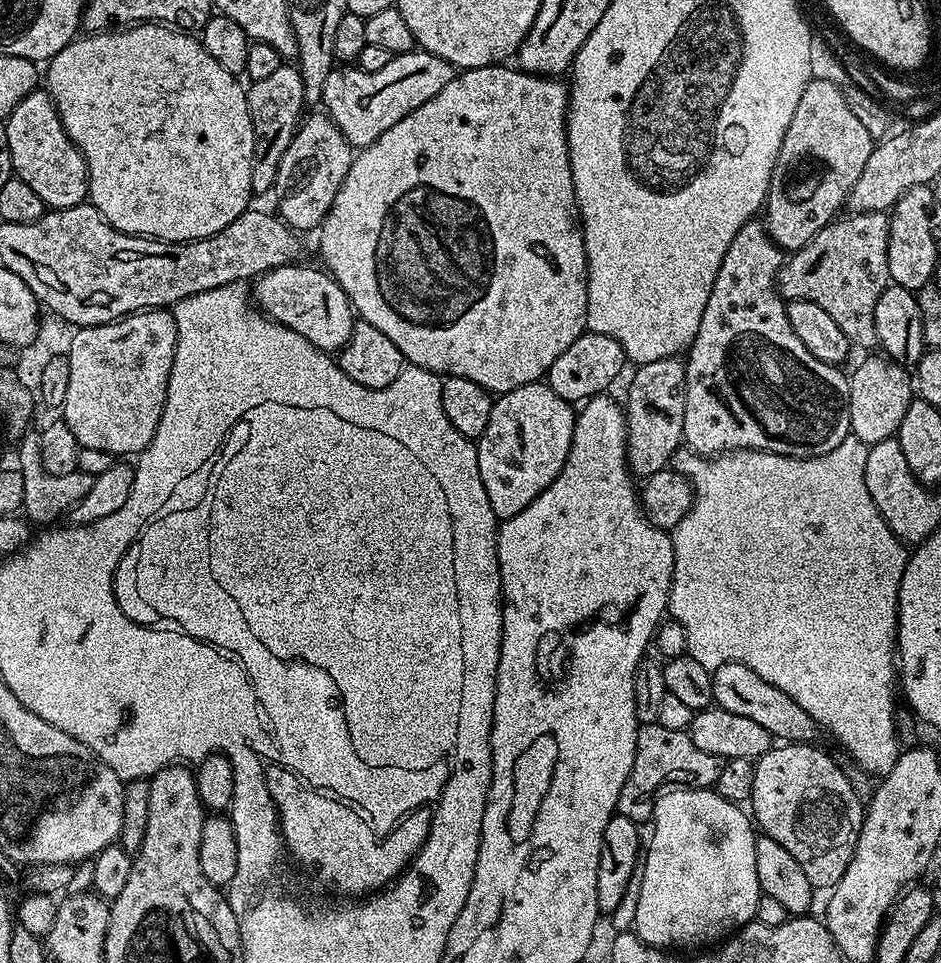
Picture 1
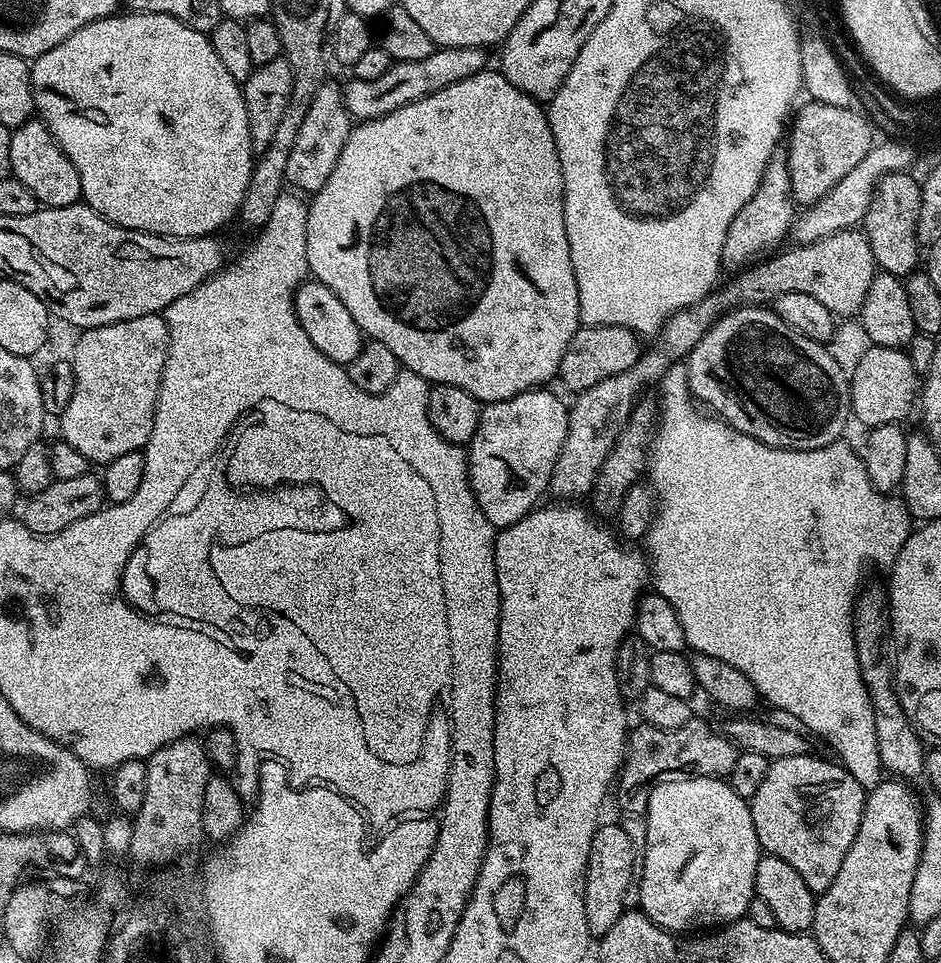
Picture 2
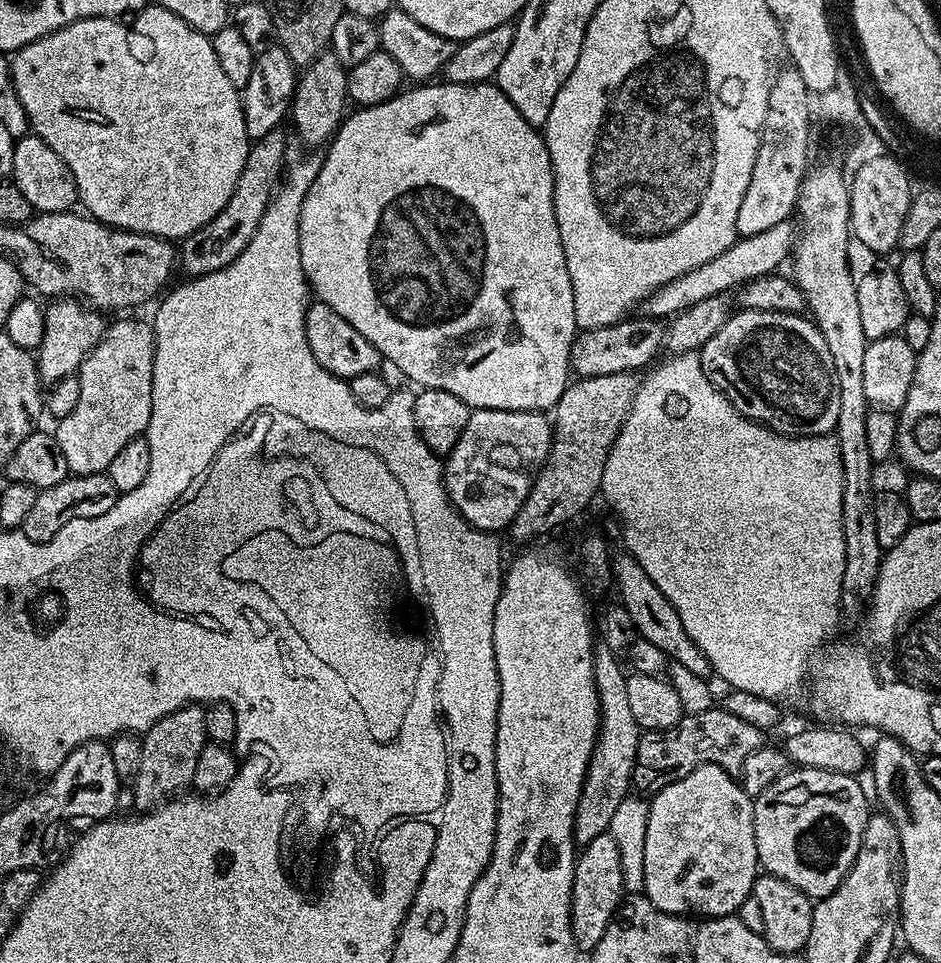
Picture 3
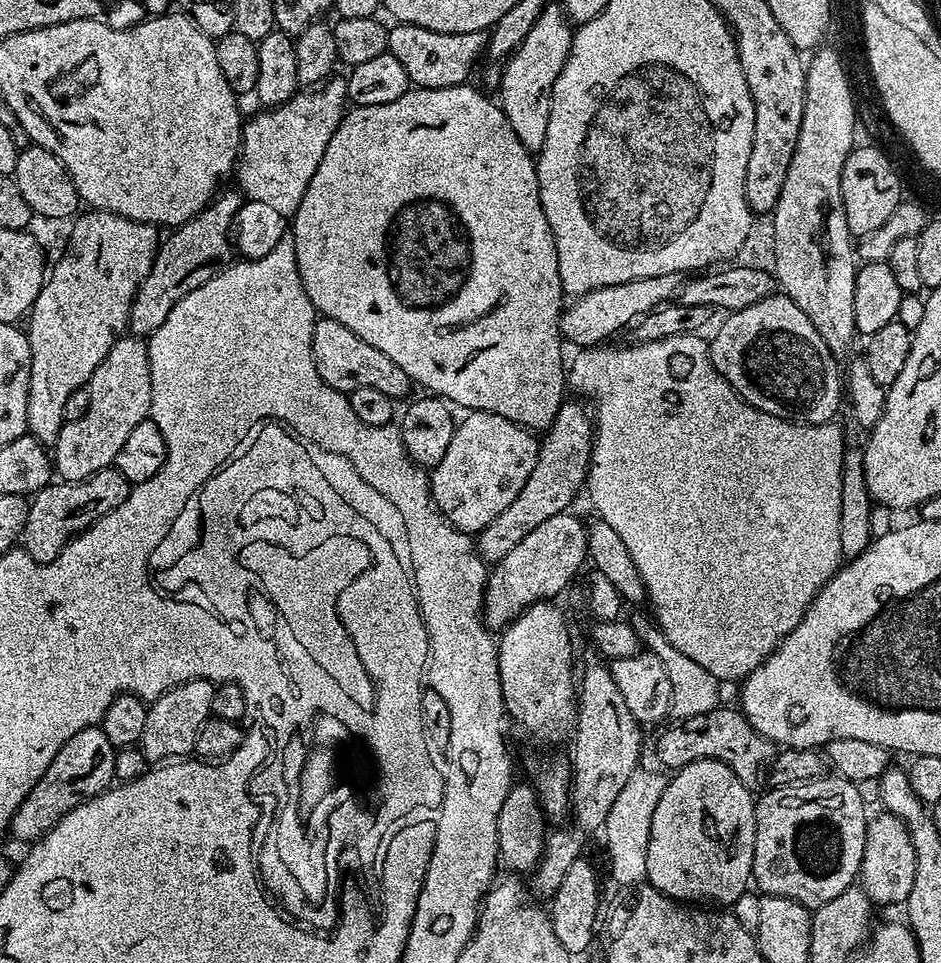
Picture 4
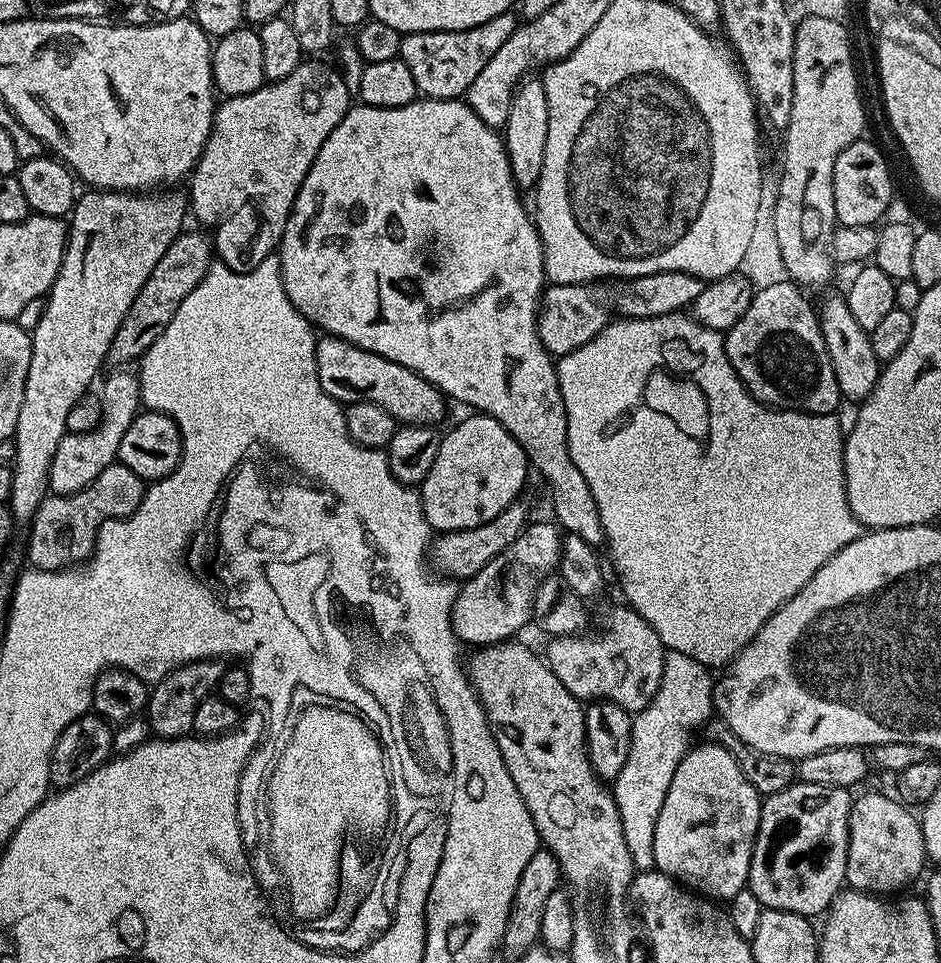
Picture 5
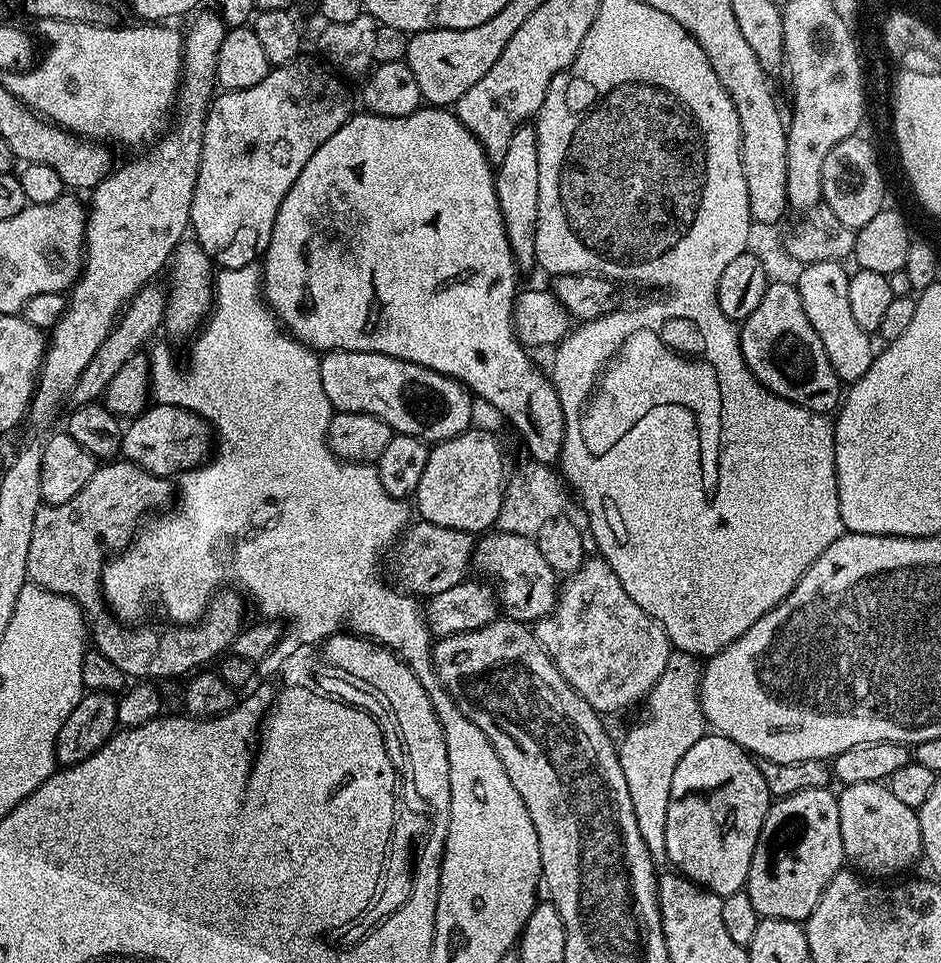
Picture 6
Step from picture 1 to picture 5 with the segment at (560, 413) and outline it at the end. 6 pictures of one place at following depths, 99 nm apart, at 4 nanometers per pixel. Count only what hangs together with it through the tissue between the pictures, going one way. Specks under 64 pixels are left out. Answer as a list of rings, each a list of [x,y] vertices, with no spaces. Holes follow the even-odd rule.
[[[483,414],[468,415],[472,416],[441,435],[438,458],[434,458],[430,474],[426,474],[424,483],[418,488],[422,511],[426,514],[426,525],[429,529],[437,528],[436,532],[440,534],[470,530],[497,518],[507,507],[517,503],[519,496],[516,495],[523,490],[530,473],[528,456],[520,443],[508,433],[506,426],[502,426],[502,422]]]

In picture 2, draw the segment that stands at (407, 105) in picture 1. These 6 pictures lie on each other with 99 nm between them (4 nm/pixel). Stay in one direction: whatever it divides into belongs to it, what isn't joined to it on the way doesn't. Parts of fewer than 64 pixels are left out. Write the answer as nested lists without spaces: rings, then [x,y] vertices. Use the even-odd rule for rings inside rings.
[[[437,47],[430,54],[430,58],[420,58],[418,62],[395,61],[390,70],[386,70],[386,74],[379,78],[349,79],[349,84],[345,83],[342,88],[346,110],[356,122],[382,118],[410,102],[418,102],[418,98],[426,98],[438,90],[446,90],[446,86],[454,86],[454,82],[462,82],[462,78],[474,78],[474,74],[489,67],[488,55],[483,48]]]

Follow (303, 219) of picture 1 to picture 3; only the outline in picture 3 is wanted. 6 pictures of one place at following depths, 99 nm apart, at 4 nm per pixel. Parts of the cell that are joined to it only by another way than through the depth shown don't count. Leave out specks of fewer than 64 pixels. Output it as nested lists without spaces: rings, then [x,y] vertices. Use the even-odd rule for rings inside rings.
[[[331,50],[324,51],[314,62],[299,73],[296,82],[296,93],[292,95],[292,107],[290,120],[296,123],[296,132],[300,140],[310,147],[316,148],[327,145],[335,136],[340,121],[346,115],[346,107],[349,103],[346,82],[348,81],[348,69],[338,62],[338,58]]]

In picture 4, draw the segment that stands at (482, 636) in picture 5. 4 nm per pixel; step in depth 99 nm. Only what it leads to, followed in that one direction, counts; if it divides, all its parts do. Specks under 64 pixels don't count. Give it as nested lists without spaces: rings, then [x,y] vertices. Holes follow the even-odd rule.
[[[560,512],[536,526],[488,574],[484,598],[484,622],[492,630],[502,630],[533,604],[543,603],[560,593],[587,561],[587,525],[572,512]]]

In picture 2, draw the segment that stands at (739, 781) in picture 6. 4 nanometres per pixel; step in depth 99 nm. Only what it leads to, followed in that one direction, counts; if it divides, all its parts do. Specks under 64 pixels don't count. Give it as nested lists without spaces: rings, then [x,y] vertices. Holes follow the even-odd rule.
[[[691,776],[685,780],[662,782],[652,788],[646,819],[646,846],[638,872],[639,911],[646,913],[659,928],[677,934],[691,933],[688,932],[691,928],[712,930],[747,917],[756,891],[756,871],[762,849],[754,830],[749,801],[734,794],[727,779]]]

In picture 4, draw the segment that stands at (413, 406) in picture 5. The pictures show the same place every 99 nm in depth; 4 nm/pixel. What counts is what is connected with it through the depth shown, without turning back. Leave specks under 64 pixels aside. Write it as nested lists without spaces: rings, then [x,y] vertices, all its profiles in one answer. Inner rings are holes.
[[[327,318],[317,319],[312,335],[312,353],[314,366],[326,386],[345,394],[354,390],[363,390],[370,386],[370,390],[382,390],[382,394],[393,398],[404,396],[410,389],[410,381],[402,366],[398,362],[386,358],[382,350],[374,350],[367,342],[362,342],[354,330],[346,330],[342,322],[334,322]]]

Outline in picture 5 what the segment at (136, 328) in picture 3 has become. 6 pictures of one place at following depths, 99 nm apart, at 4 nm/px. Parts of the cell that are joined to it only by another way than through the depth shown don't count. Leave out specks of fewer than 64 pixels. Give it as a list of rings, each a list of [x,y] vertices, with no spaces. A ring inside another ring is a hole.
[[[112,370],[108,377],[105,375],[104,392],[100,396],[102,402],[102,418],[100,425],[89,432],[68,432],[58,442],[58,450],[54,450],[54,462],[50,462],[49,489],[57,496],[69,496],[81,492],[106,466],[117,463],[122,434],[126,434],[130,422],[141,411],[140,377],[132,370]]]

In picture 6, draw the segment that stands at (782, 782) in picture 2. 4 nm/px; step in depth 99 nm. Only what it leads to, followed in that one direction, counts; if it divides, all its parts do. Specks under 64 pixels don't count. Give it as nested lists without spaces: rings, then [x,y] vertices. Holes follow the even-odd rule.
[[[831,787],[798,790],[798,794],[781,796],[769,808],[762,822],[760,837],[750,862],[750,874],[746,891],[750,902],[754,902],[757,916],[769,920],[807,921],[818,906],[828,883],[845,867],[841,827],[839,826],[839,802]]]

